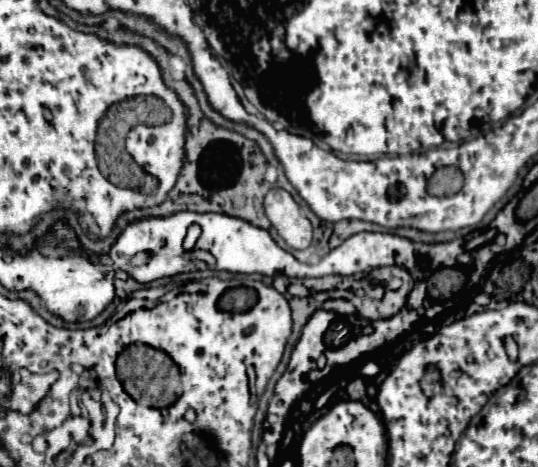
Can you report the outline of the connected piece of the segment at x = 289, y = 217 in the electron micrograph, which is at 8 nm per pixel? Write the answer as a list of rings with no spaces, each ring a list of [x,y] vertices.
[[[272,188],[264,198],[264,210],[276,232],[290,248],[302,250],[310,246],[312,226],[286,190]]]

